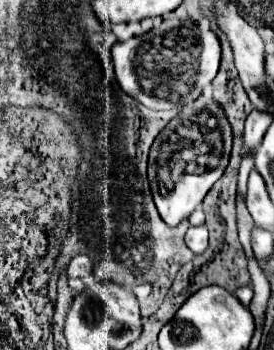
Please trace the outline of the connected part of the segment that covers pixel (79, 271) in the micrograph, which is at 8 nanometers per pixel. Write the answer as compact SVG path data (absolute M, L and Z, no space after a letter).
M77 255L69 263L67 277L71 277L71 279L83 279L83 277L91 275L93 269L95 269L95 265L93 265L93 261L87 255Z

